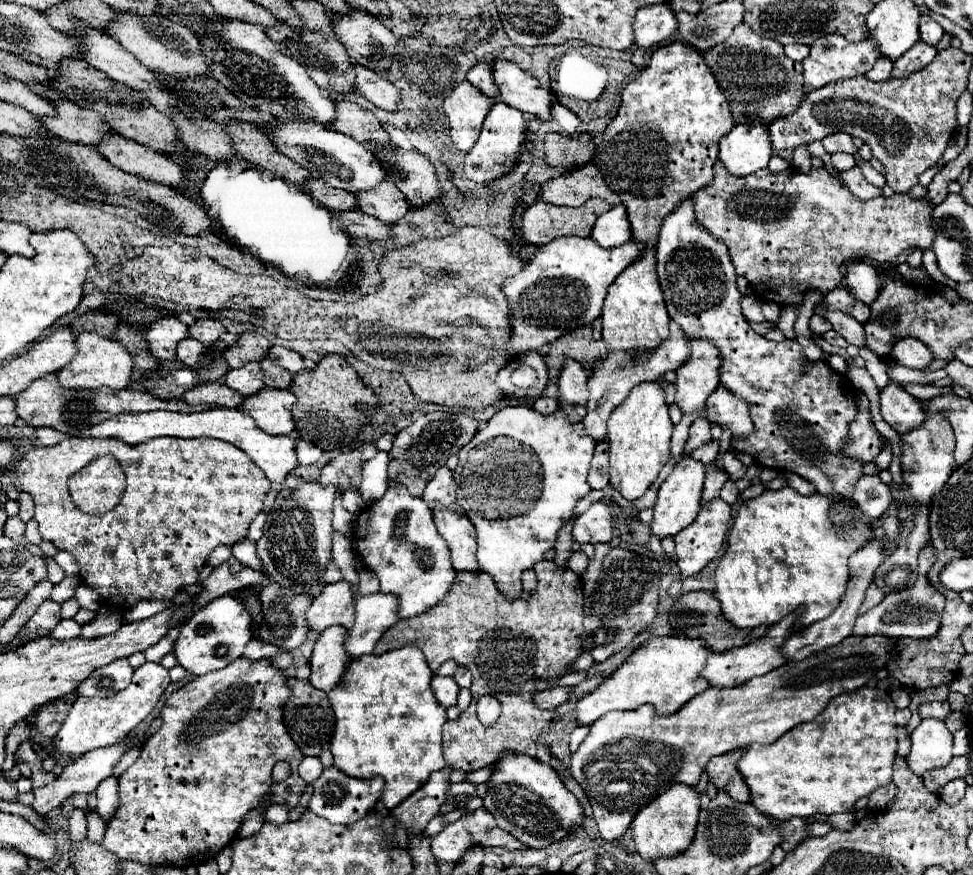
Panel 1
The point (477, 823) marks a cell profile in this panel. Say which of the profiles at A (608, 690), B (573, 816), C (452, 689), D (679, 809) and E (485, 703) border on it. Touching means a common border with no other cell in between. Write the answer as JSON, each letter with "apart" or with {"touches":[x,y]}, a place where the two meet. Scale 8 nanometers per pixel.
{"A":"apart","B":{"touches":[502,829]},"C":"apart","D":"apart","E":"apart"}

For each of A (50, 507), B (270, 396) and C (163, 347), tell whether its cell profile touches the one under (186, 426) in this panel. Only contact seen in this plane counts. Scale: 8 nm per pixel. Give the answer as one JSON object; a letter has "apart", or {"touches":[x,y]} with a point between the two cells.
{"A":{"touches":[186,437]},"B":{"touches":[261,428]},"C":"apart"}

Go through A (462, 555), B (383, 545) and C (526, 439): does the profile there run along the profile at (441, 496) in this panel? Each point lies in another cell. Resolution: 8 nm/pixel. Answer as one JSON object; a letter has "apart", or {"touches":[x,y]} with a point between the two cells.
{"A":{"touches":[443,506]},"B":{"touches":[426,503]},"C":{"touches":[456,486]}}

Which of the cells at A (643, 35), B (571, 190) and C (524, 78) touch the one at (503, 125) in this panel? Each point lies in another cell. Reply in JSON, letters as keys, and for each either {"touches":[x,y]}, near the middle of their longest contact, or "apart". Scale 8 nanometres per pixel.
{"A":"apart","B":"apart","C":{"touches":[512,106]}}

